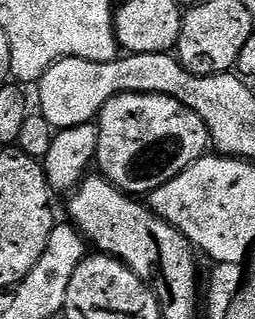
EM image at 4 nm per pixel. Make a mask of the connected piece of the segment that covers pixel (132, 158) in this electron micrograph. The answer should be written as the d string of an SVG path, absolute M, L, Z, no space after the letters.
M116 95L101 109L98 126L95 166L108 182L133 197L147 197L166 181L174 181L210 147L202 117L165 95Z

